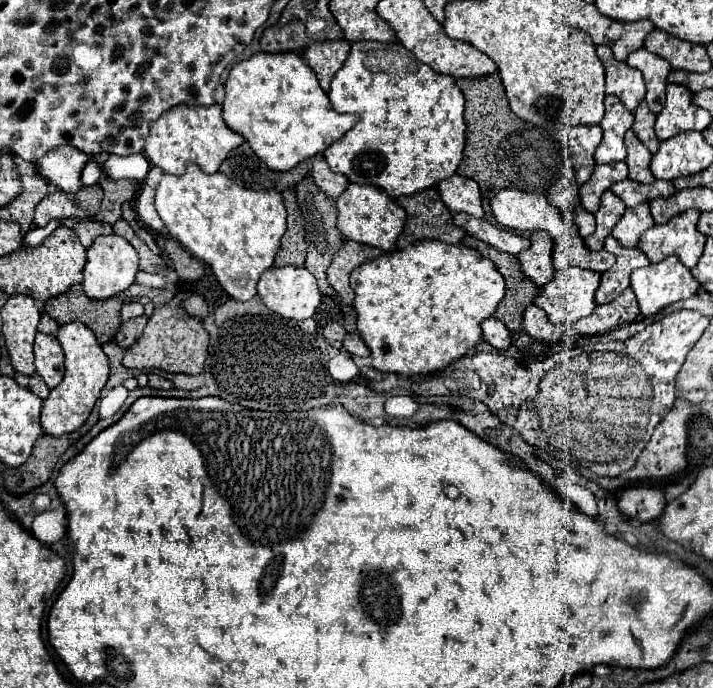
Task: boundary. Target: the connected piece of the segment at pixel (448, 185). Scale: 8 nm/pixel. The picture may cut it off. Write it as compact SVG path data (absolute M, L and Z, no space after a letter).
M450 176L438 184L440 196L450 212L466 212L474 218L482 218L482 202L480 202L480 188L472 178L466 176Z

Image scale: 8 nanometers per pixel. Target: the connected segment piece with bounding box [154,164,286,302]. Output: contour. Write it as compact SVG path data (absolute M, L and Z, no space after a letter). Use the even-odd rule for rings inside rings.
M188 164L182 176L162 174L160 184L156 186L154 206L170 236L176 238L184 248L188 248L192 256L208 264L214 270L220 286L232 298L244 302L256 296L256 282L260 274L274 264L276 252L280 248L280 238L286 232L286 208L280 192L258 192L240 188L220 172L206 174L196 164Z

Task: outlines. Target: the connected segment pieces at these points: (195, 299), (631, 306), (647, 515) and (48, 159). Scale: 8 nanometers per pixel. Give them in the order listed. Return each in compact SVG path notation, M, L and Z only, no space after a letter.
M192 294L188 300L182 302L182 306L190 316L198 316L198 318L206 318L208 316L208 306L206 306L204 298L200 298L198 294Z
M628 288L618 298L614 298L612 302L596 306L594 312L590 316L578 320L574 324L574 328L582 336L596 336L596 334L602 334L610 328L632 324L638 316L640 316L640 310L638 310L636 296Z
M630 486L618 500L620 510L628 518L638 518L640 522L656 520L666 506L662 488L658 486Z
M60 146L44 154L36 162L38 174L64 192L76 192L82 188L82 168L92 156L72 150L72 146Z

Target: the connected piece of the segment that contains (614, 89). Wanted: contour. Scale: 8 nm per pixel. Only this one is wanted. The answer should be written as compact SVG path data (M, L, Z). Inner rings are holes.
M596 46L596 54L606 68L606 94L618 96L624 106L634 112L634 108L646 96L646 86L640 70L630 68L626 62L618 62L610 46Z

